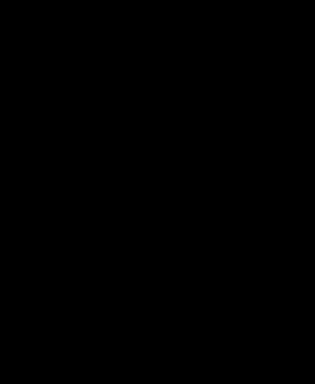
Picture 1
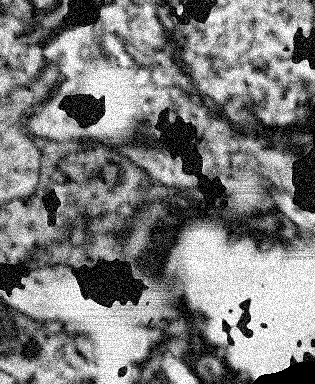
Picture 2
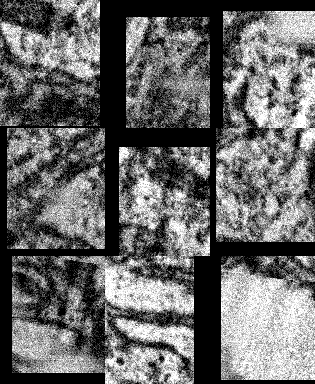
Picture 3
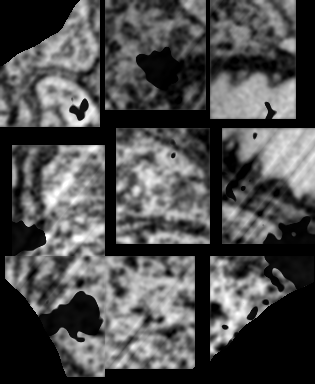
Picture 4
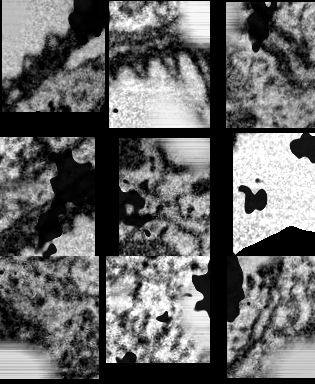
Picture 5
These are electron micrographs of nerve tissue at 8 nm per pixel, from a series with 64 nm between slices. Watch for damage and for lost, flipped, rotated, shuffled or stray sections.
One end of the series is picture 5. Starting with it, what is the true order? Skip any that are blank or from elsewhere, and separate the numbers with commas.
5, 4, 2, 3

